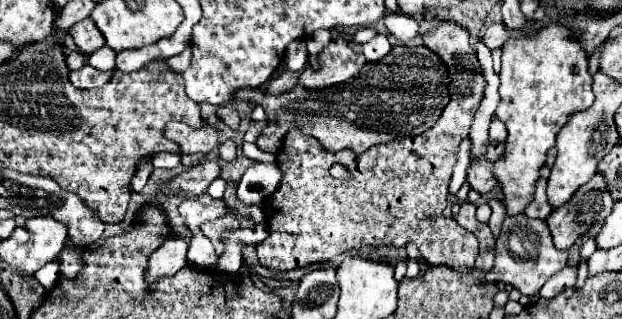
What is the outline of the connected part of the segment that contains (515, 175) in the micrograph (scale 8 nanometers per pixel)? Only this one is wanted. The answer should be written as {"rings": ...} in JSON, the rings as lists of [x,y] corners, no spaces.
{"rings":[[[548,24],[540,30],[512,36],[502,46],[500,104],[496,116],[506,124],[506,154],[494,164],[494,174],[504,190],[508,214],[524,212],[532,200],[538,170],[546,162],[546,152],[554,146],[556,134],[572,112],[584,110],[594,102],[588,56],[568,26]]]}

